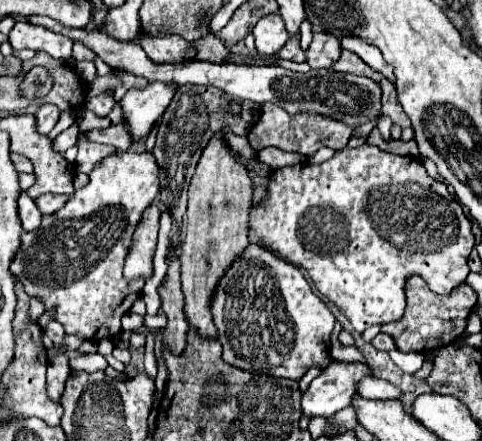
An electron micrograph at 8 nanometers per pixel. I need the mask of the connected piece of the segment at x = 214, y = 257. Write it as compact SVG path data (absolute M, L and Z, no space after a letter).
M217 132L205 146L191 186L187 206L187 230L181 246L181 290L185 296L185 320L199 336L217 338L217 328L211 316L211 300L221 280L221 274L243 254L247 242L247 220L253 196L253 182L247 176L245 164L225 144L223 132Z

